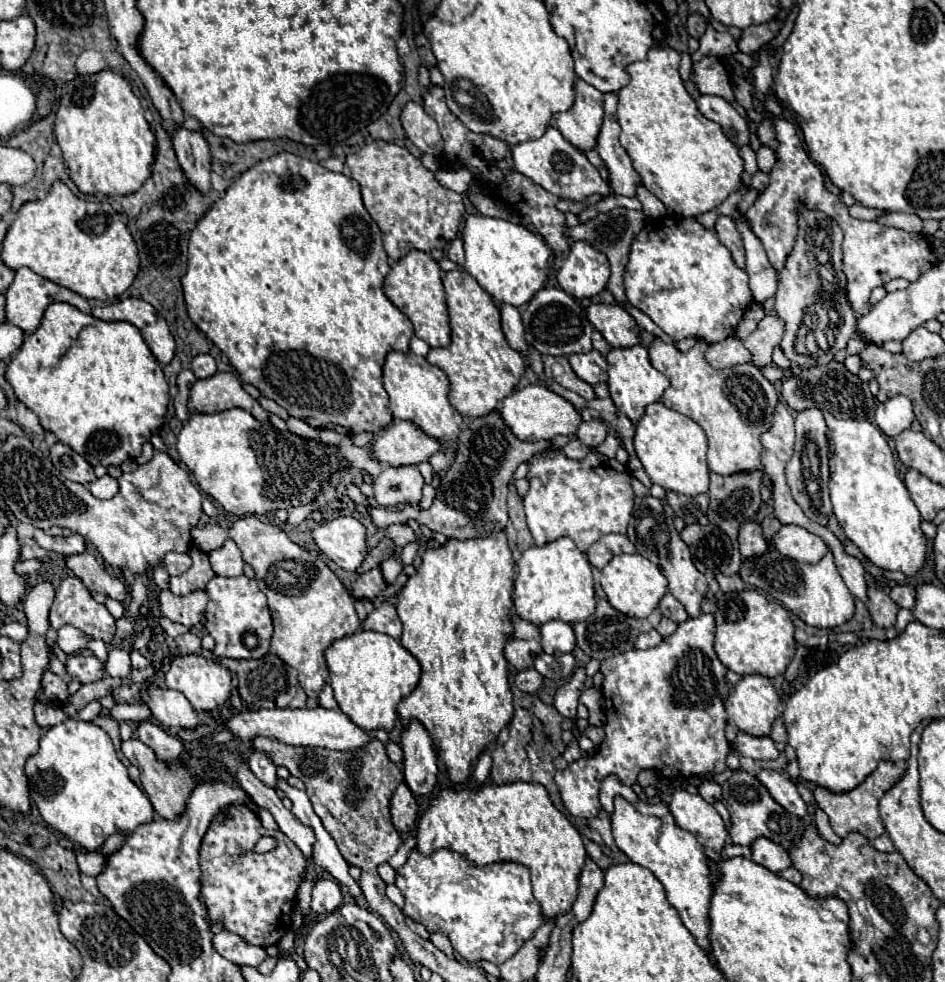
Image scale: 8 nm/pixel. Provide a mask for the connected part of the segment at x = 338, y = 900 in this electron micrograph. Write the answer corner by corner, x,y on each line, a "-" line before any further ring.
320,879
316,881
312,889
312,911
314,913
334,913
344,903
342,889
332,879

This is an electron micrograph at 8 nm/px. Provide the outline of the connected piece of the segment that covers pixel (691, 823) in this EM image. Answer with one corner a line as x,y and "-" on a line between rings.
684,789
674,791
668,807
678,827
690,831
708,853
718,855
724,849
728,837
726,825
718,811
700,795
690,795

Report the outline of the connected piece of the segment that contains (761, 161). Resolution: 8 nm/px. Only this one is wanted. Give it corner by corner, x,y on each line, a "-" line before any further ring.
760,147
760,151
758,151
756,155
758,155
758,167
760,167
760,171
770,173
770,171
772,171
772,165
776,163
772,149
768,149
768,147

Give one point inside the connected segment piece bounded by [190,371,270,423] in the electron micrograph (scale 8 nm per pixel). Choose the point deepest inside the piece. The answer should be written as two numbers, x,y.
222,391

